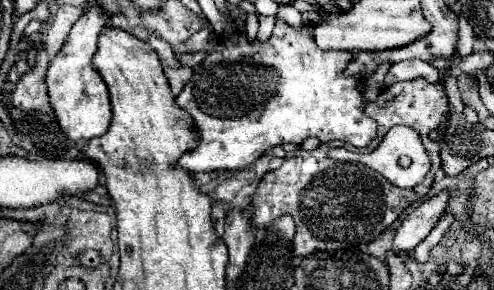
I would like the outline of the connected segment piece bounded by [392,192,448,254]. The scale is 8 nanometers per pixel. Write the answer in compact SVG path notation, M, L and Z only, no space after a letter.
M440 192L438 196L424 200L414 212L410 212L394 230L392 250L396 254L414 250L436 226L448 202L448 192Z

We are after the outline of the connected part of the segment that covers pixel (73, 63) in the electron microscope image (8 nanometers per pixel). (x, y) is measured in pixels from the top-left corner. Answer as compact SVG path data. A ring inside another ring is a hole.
M88 4L84 16L72 26L62 50L52 58L50 68L46 72L48 98L52 104L52 110L56 112L56 120L62 132L74 142L102 136L110 126L112 110L110 110L108 88L102 82L102 78L92 70L92 54L96 52L98 34L108 24L110 20L106 12L102 12L96 4Z

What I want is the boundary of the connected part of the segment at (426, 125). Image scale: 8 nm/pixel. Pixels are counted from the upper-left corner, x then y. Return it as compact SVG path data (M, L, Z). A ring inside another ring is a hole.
M424 80L398 82L392 86L386 86L378 98L380 100L376 100L376 102L368 102L368 100L364 102L364 106L366 106L364 114L374 120L380 120L378 134L384 134L386 128L392 128L396 124L404 124L404 126L414 128L416 132L422 132L422 144L424 144L428 156L436 158L436 170L438 170L440 168L440 144L430 138L430 130L436 130L440 124L448 122L448 98L444 94L444 88L428 84Z

